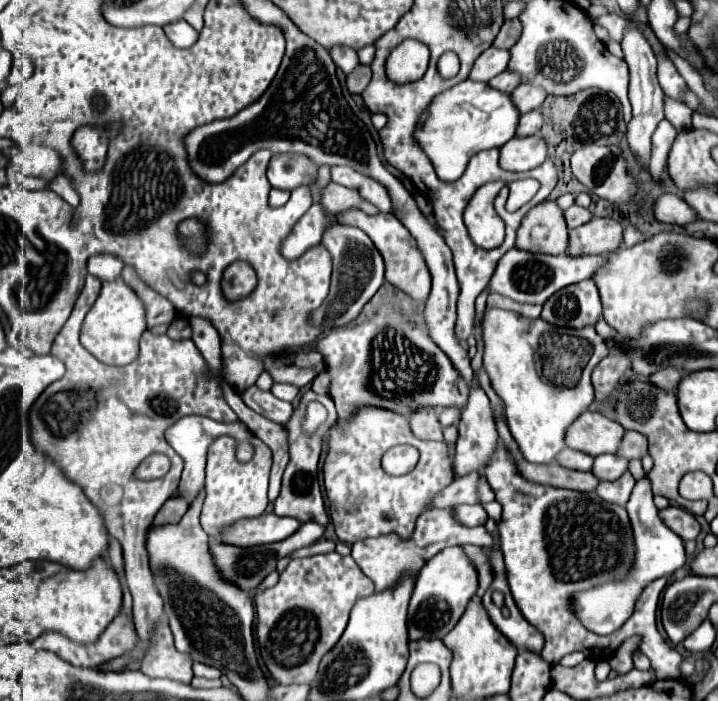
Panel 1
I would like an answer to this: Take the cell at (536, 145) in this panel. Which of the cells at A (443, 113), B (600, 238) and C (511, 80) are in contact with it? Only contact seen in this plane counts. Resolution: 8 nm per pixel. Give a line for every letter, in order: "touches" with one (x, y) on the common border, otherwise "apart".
A: touches (507, 141)
B: apart
C: apart

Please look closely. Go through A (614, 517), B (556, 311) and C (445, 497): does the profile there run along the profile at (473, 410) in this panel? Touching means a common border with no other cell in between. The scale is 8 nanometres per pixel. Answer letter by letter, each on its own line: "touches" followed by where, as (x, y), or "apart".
A: touches (490, 457)
B: apart
C: touches (468, 473)

